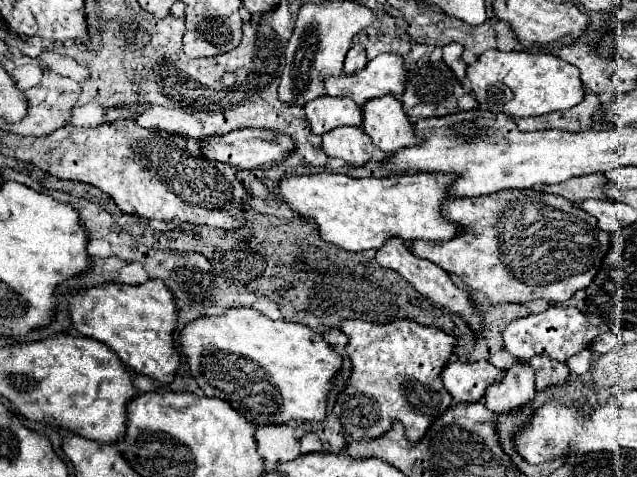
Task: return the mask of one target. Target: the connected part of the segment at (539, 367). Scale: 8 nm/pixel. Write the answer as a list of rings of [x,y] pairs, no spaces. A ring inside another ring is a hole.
[[[541,354],[541,356],[531,358],[531,366],[535,368],[537,390],[543,390],[543,388],[553,386],[553,384],[567,382],[569,366],[565,362],[555,362],[553,358],[547,358]]]

